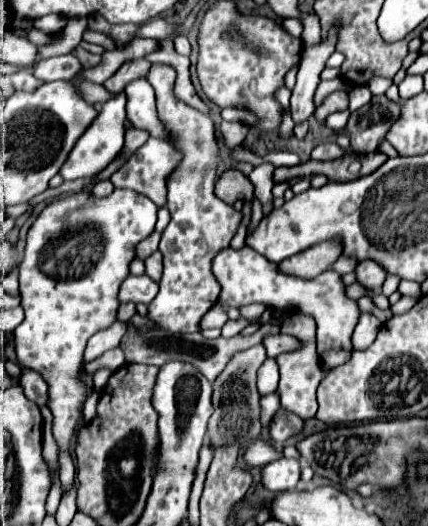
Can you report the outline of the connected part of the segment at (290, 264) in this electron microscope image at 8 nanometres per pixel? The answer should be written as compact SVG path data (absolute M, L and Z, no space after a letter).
M341 238L319 242L279 264L285 274L295 274L303 278L315 278L319 272L327 270L343 252Z

